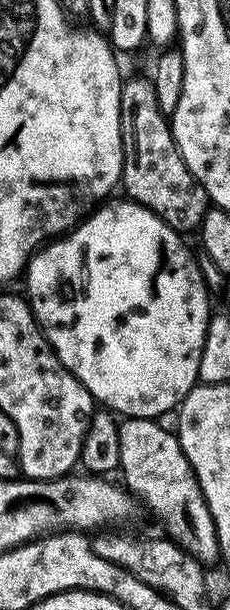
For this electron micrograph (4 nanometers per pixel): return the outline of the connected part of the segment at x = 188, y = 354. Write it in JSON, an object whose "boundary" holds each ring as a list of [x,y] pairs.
{"boundary":[[[129,199],[121,200],[111,200],[109,203],[103,204],[89,217],[75,225],[71,232],[43,244],[26,263],[24,270],[26,290],[24,293],[47,343],[54,349],[54,354],[60,359],[60,363],[64,363],[68,372],[91,393],[99,406],[107,405],[108,408],[122,413],[123,418],[158,419],[162,413],[181,403],[188,395],[188,391],[199,384],[200,351],[204,351],[206,328],[212,316],[212,308],[210,309],[212,293],[202,277],[195,254],[190,254],[189,247],[178,238],[181,237],[179,230],[173,229],[166,221],[161,221],[151,209],[145,209],[142,205],[137,205],[135,201]]]}

